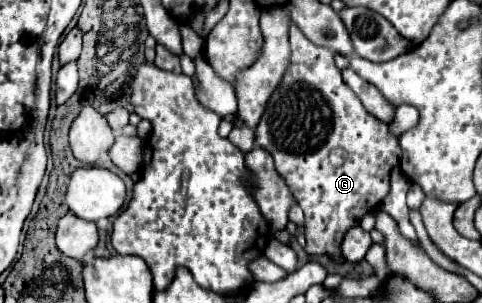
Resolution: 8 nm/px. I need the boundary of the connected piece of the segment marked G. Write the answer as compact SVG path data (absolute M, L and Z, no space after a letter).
M291 25L291 69L271 95L267 109L255 129L255 143L267 149L275 159L275 169L287 181L297 203L305 213L305 251L309 255L341 257L341 241L349 227L359 225L365 213L377 209L391 189L389 171L399 163L401 149L397 137L389 133L387 123L373 117L341 79L333 53L311 43L297 25Z

